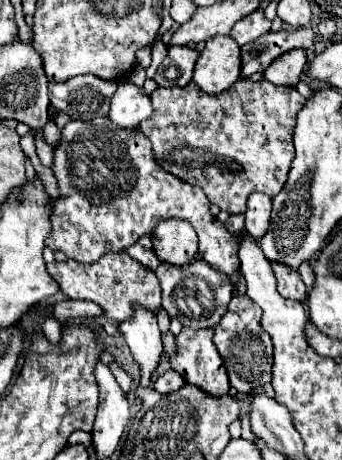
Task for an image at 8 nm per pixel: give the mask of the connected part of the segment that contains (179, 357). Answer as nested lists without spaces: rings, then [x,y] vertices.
[[[183,328],[177,338],[177,354],[173,354],[173,358],[169,360],[171,368],[177,370],[187,384],[197,386],[199,390],[203,390],[209,396],[221,398],[227,396],[231,390],[229,384],[229,376],[227,370],[223,366],[223,360],[213,344],[213,330],[193,330],[193,328]]]

